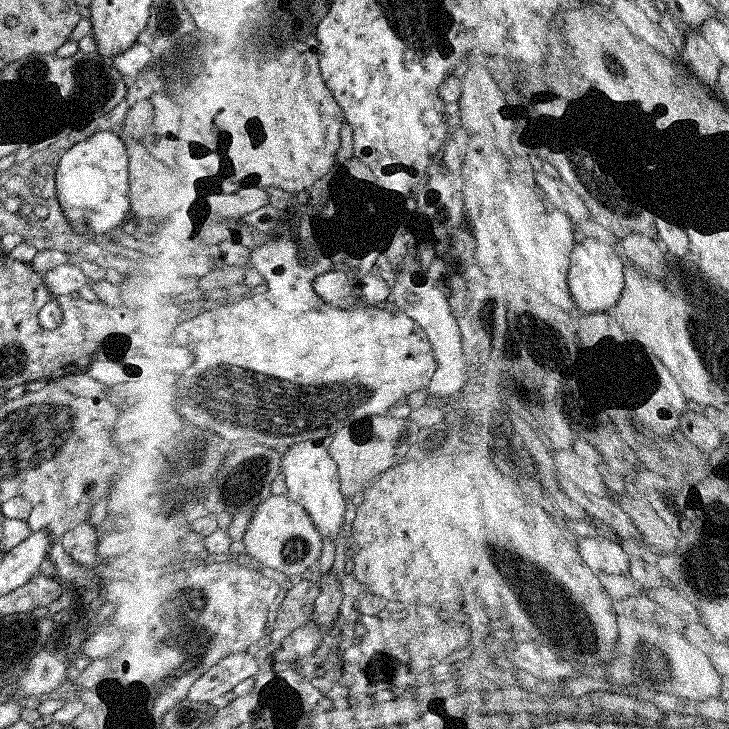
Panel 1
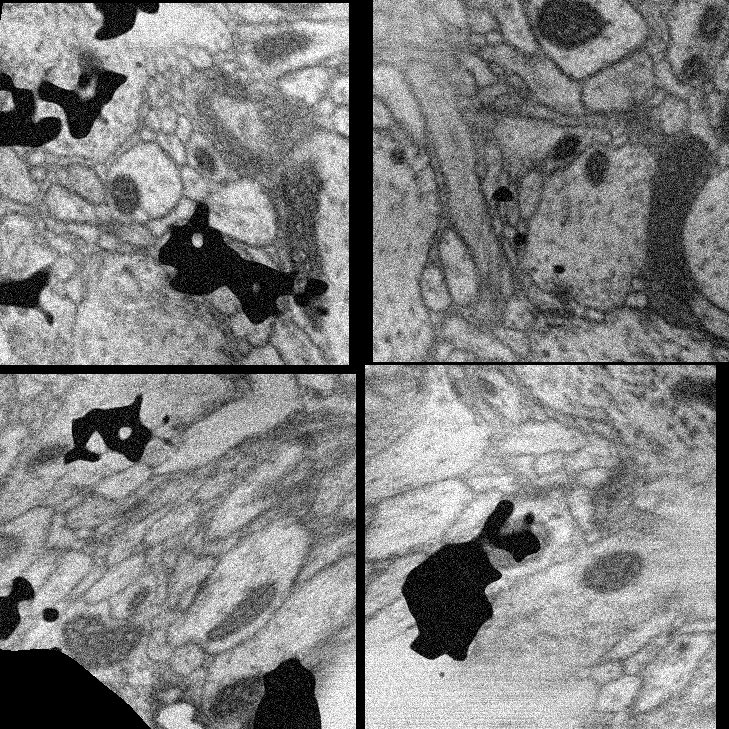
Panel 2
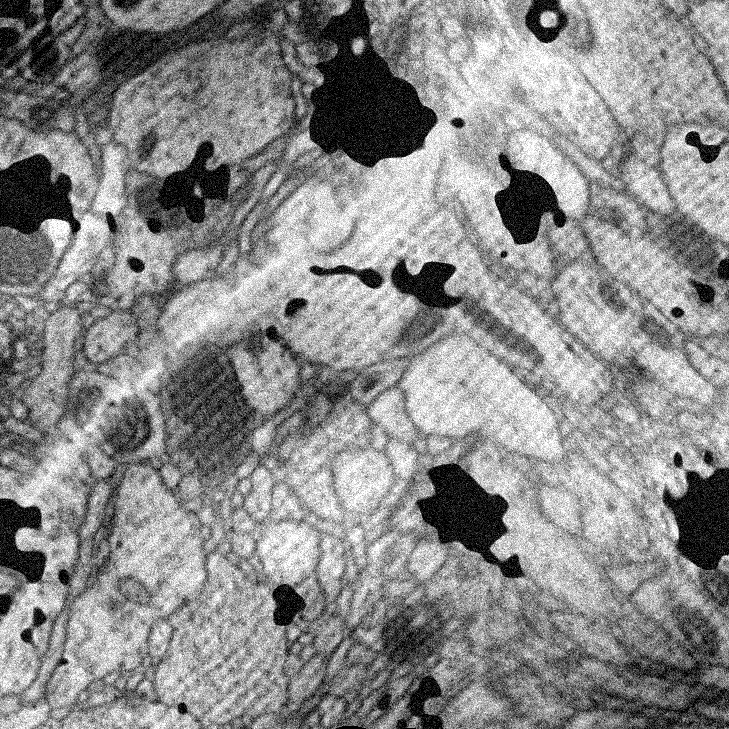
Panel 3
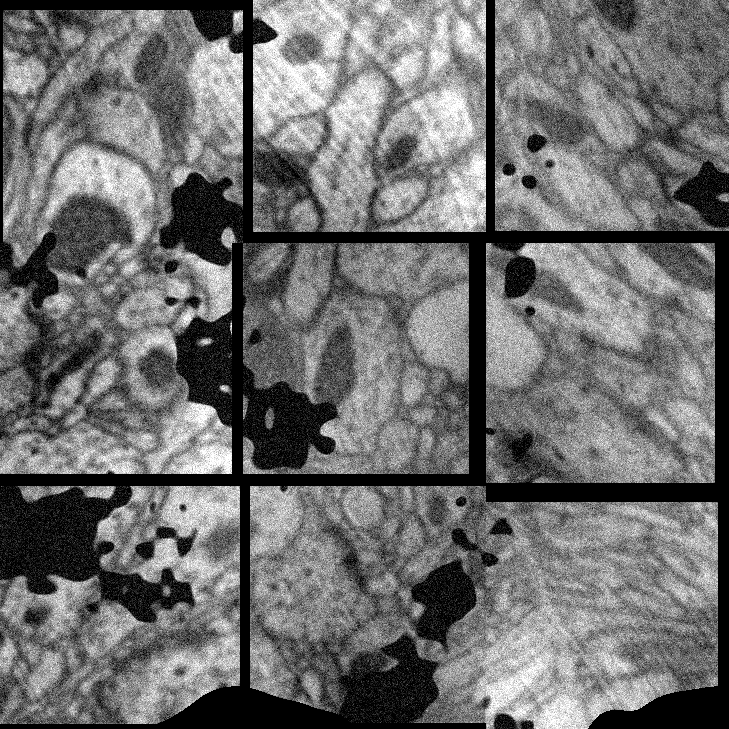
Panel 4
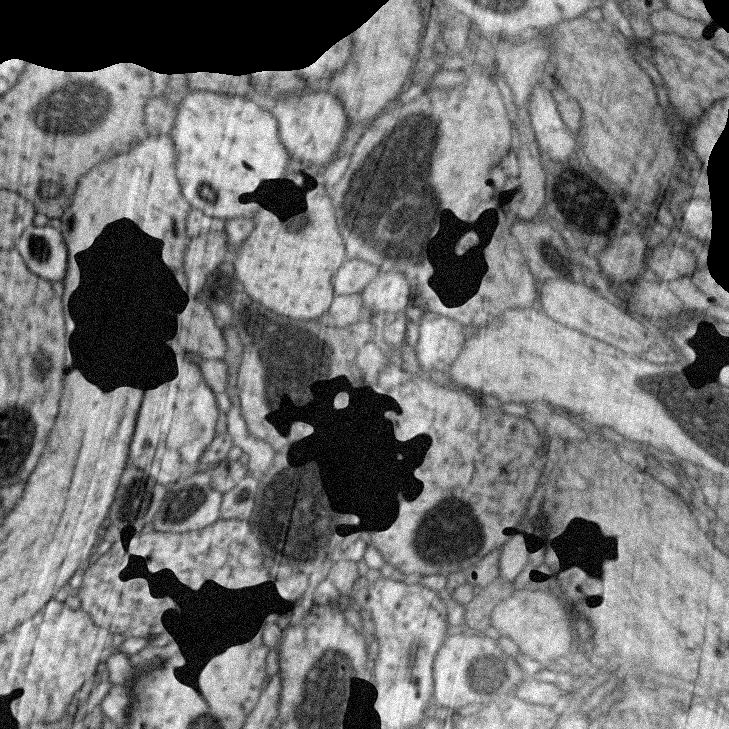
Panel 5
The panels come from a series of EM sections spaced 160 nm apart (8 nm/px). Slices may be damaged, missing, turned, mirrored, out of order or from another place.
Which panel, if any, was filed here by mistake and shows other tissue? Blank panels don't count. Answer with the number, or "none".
none

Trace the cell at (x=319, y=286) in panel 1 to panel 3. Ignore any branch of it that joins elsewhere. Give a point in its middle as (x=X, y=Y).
(x=309, y=212)

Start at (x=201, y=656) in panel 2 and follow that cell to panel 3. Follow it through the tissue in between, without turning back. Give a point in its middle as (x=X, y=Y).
(x=717, y=371)

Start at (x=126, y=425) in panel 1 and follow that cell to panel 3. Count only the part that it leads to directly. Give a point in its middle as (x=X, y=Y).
(x=189, y=303)

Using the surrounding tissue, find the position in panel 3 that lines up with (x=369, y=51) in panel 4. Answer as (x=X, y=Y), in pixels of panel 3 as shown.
(x=305, y=94)

